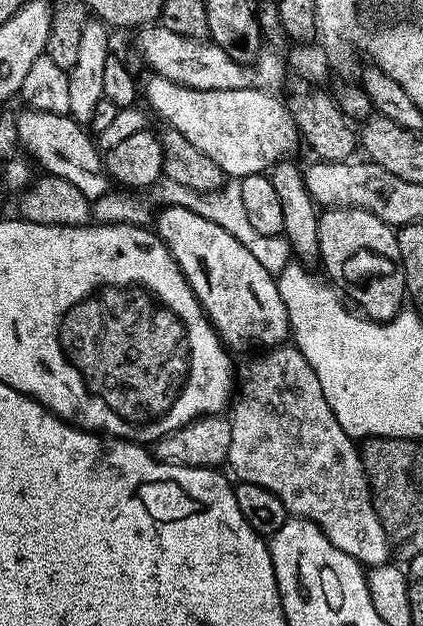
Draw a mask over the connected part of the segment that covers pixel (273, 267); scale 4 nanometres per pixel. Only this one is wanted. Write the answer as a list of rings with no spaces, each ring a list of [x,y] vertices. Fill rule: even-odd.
[[[163,176],[155,181],[153,186],[149,187],[148,195],[149,194],[151,200],[156,204],[155,207],[188,207],[192,212],[196,212],[197,215],[204,216],[205,219],[212,220],[214,224],[220,225],[226,232],[236,237],[236,240],[244,245],[244,248],[247,248],[248,252],[251,252],[252,256],[272,275],[276,276],[284,270],[292,260],[290,243],[283,235],[261,235],[261,233],[249,223],[248,215],[245,213],[244,200],[241,199],[240,181],[237,179],[225,181],[221,189],[213,192],[200,193]]]

